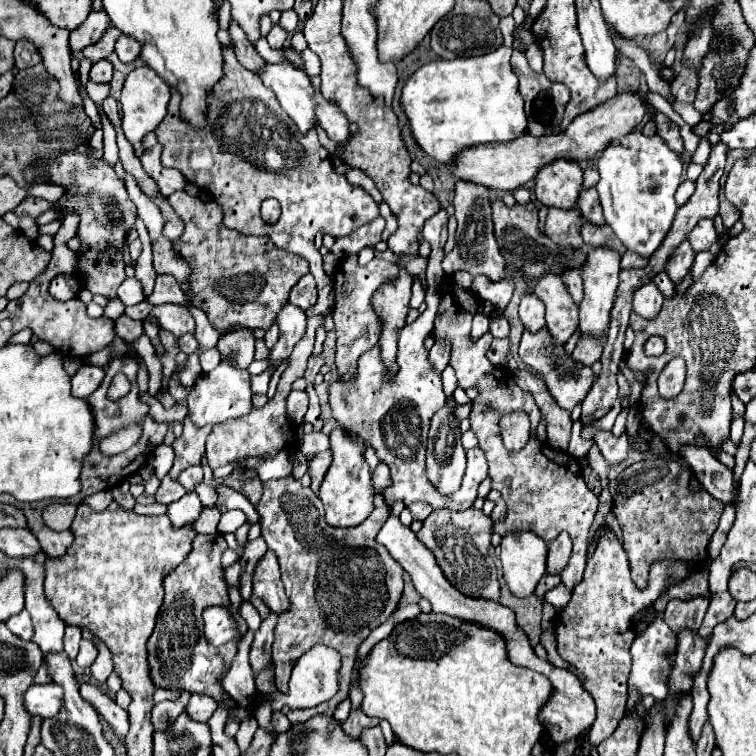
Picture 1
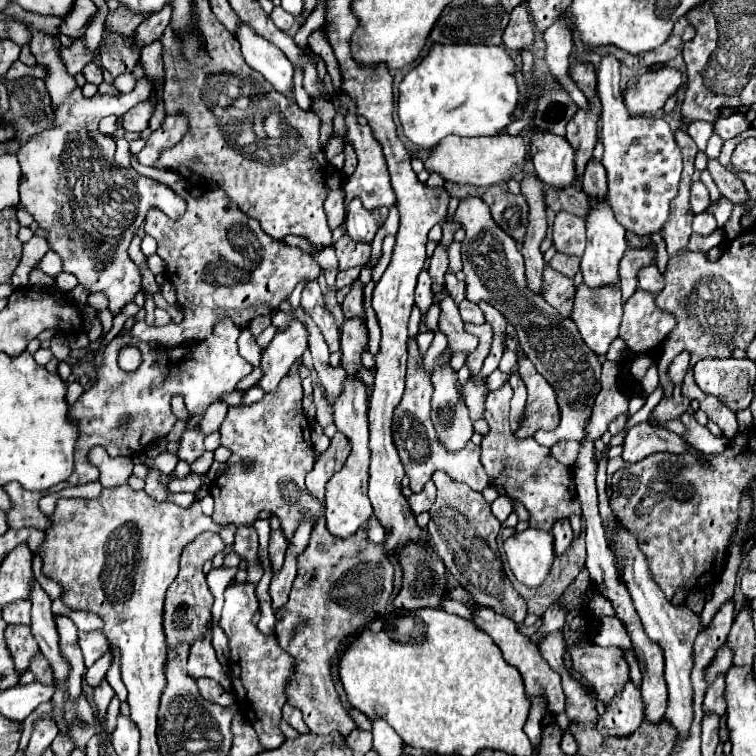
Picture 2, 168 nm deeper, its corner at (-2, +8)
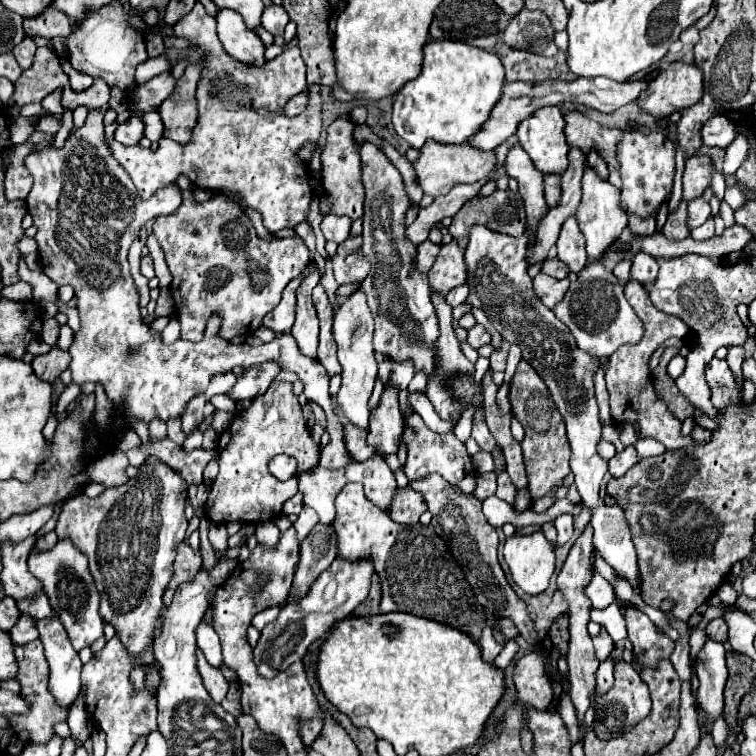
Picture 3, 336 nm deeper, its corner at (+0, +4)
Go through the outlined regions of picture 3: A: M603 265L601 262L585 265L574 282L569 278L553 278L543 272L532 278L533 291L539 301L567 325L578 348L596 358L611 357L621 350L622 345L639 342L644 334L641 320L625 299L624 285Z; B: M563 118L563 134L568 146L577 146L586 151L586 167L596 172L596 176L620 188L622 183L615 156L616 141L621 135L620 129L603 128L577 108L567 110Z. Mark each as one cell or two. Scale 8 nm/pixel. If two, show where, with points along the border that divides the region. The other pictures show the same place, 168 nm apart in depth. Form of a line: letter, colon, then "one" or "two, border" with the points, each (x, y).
A: two, border (570, 282), (564, 295), (553, 310)
B: two, border (587, 152), (594, 150), (598, 154), (606, 165), (608, 179)

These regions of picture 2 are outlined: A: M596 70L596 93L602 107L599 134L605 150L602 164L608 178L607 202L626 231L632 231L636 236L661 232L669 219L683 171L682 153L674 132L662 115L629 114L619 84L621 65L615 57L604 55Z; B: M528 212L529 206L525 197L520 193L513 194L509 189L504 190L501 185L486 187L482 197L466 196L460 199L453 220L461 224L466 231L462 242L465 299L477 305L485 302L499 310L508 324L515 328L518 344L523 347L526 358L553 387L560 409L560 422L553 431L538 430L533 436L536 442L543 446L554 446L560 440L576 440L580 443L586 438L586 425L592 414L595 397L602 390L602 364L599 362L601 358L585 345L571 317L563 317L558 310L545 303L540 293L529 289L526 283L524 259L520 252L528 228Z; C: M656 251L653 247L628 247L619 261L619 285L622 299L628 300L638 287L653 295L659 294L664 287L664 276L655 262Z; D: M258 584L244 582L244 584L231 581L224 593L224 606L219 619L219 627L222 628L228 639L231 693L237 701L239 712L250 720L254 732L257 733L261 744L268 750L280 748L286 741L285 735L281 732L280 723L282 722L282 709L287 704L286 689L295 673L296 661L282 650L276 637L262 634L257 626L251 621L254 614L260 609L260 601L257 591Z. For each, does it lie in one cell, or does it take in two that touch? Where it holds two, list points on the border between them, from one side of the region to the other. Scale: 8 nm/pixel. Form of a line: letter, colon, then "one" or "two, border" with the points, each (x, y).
A: one
B: two, border (482, 197), (482, 201), (489, 209), (492, 219), (520, 246)
C: two, border (654, 263), (644, 265), (636, 273), (638, 286)
D: one

